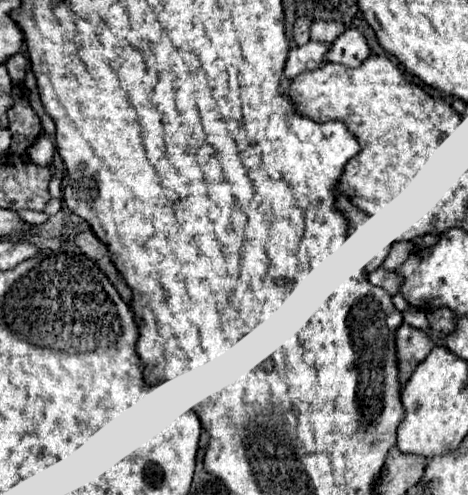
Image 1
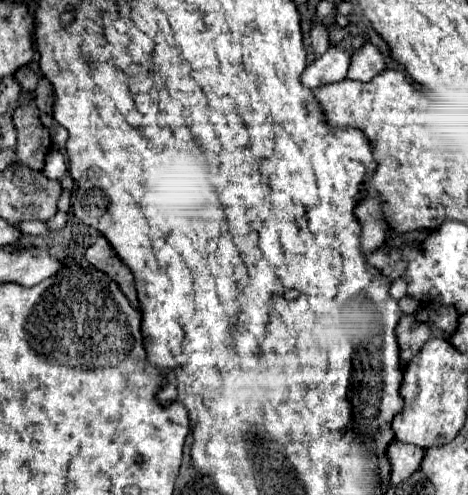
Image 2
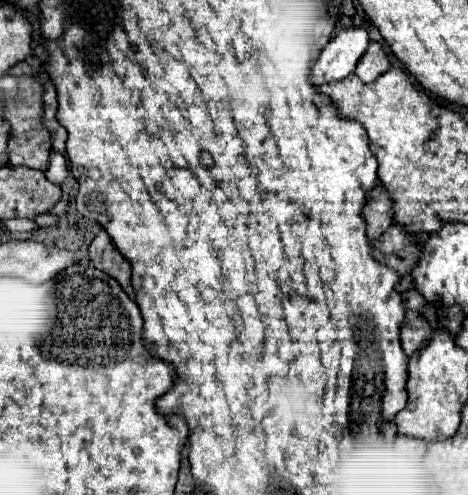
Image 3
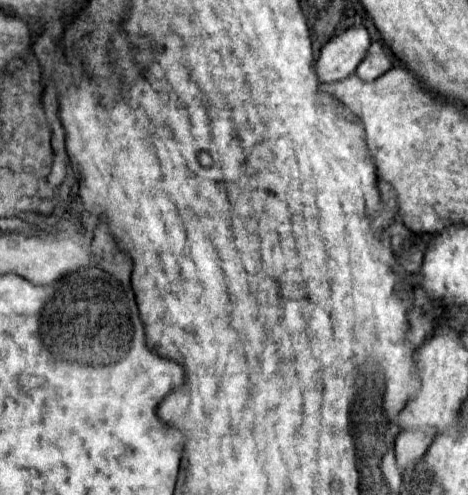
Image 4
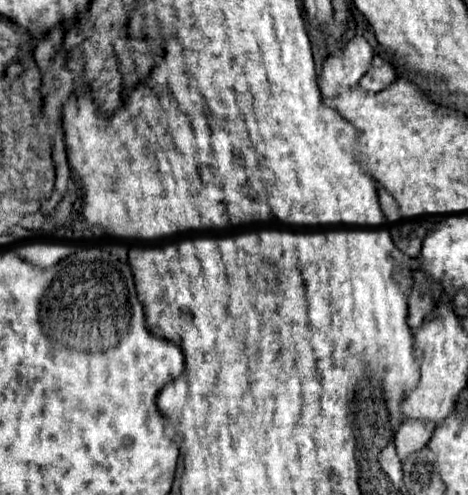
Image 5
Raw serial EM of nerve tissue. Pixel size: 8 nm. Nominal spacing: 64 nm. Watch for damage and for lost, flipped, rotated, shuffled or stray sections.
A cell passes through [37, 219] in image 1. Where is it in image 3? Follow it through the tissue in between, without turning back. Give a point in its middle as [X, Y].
[13, 225]

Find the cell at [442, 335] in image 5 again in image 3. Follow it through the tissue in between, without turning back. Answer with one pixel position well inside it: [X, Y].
[440, 375]

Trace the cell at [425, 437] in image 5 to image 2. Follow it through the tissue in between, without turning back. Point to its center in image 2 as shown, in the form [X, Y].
[405, 459]

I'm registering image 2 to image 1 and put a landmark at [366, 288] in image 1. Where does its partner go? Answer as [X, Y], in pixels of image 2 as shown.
[359, 279]

